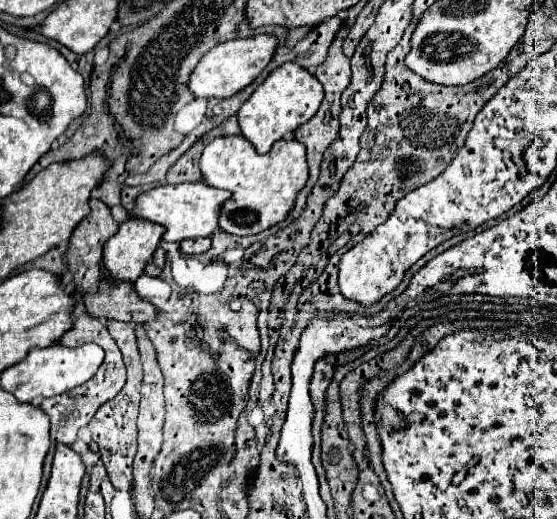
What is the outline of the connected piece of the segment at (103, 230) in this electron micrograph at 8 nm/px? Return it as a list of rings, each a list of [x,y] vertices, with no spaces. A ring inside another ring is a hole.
[[[90,198],[90,214],[78,224],[78,228],[74,230],[70,238],[70,248],[66,252],[68,270],[74,274],[76,290],[82,294],[82,302],[86,304],[90,316],[120,320],[120,322],[134,322],[134,324],[152,322],[158,318],[160,310],[152,302],[142,300],[138,292],[134,290],[132,282],[112,280],[110,272],[104,266],[104,260],[102,260],[104,242],[108,242],[108,238],[112,238],[116,230],[118,230],[118,222],[112,218],[110,208],[104,202]]]

